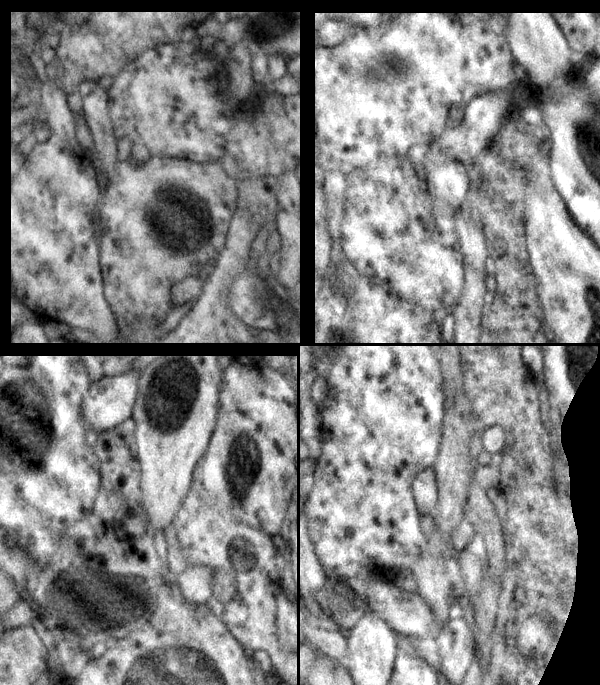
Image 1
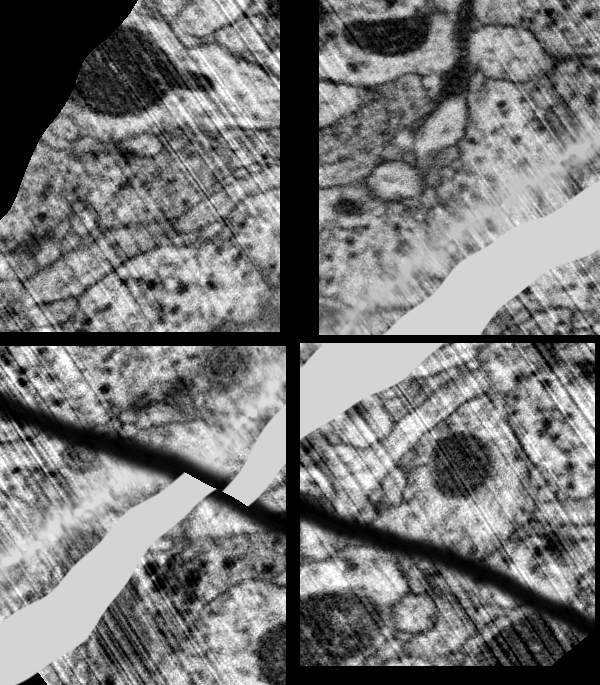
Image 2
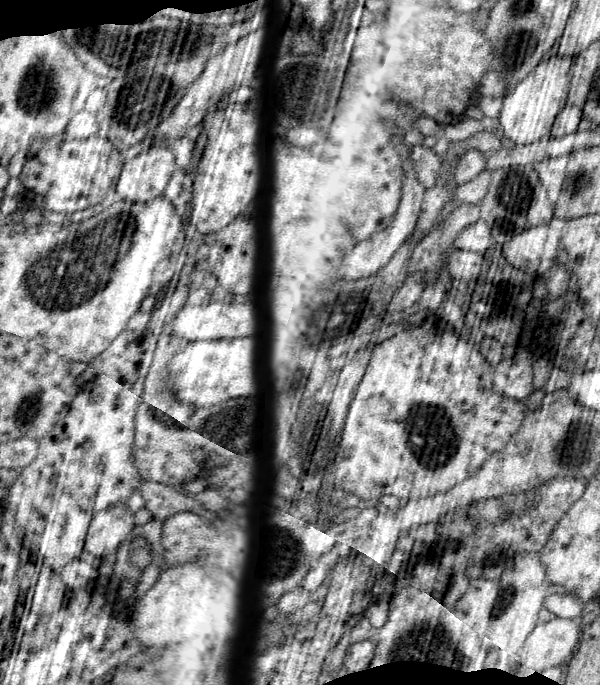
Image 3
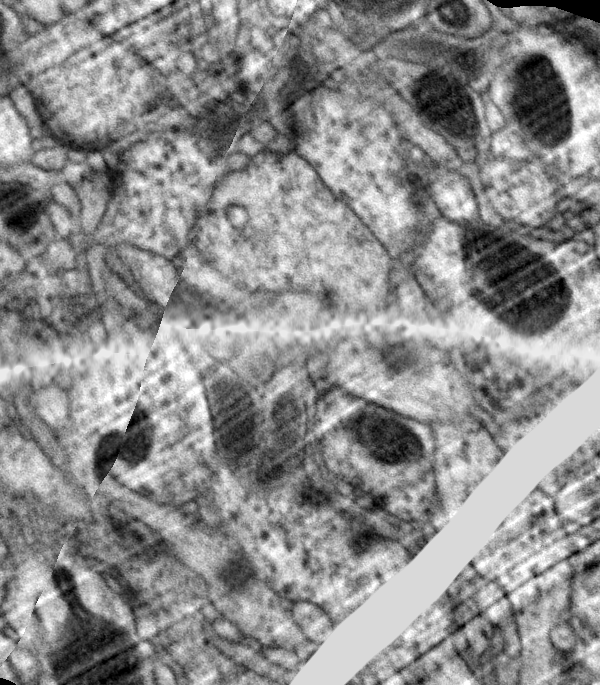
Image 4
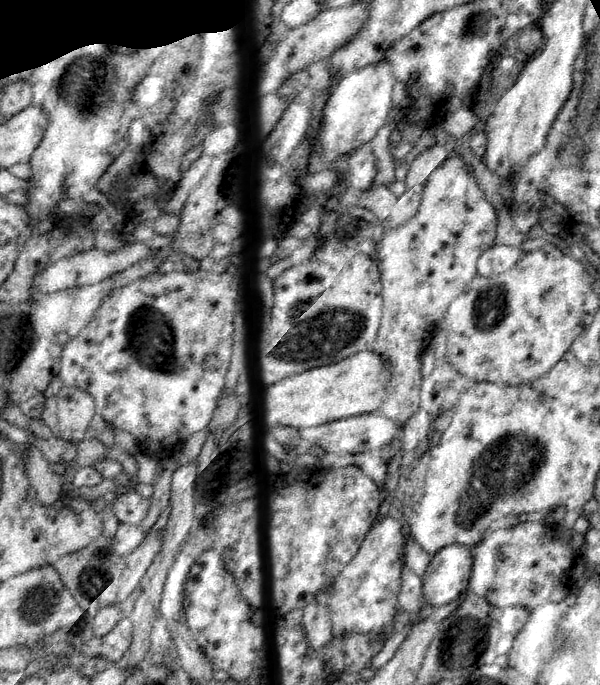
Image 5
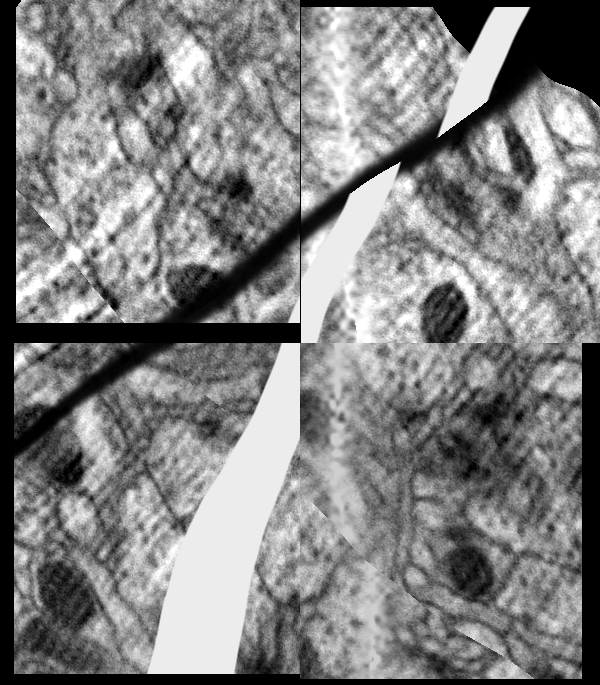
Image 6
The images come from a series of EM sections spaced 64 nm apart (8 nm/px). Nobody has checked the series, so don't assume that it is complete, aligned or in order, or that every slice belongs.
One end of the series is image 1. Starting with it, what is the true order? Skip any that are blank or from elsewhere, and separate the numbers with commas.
1, 2, 4, 6, 3, 5

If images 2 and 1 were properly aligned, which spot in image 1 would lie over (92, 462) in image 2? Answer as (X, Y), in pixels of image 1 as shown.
(233, 545)

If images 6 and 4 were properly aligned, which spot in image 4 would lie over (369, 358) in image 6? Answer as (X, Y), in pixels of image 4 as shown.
(176, 368)

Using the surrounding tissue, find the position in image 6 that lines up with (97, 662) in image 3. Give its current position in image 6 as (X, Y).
(138, 9)

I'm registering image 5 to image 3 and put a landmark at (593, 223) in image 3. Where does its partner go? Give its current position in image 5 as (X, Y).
(16, 565)

